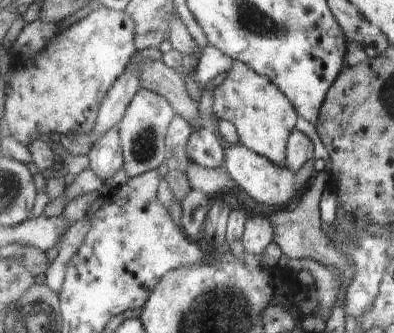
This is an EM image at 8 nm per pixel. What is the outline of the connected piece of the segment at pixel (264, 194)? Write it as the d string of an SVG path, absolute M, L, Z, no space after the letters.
M243 143L227 148L227 160L225 169L229 169L231 176L239 182L239 186L246 190L254 199L263 203L265 206L284 206L290 204L300 191L295 188L296 171L288 166L278 166L270 158L251 150Z

